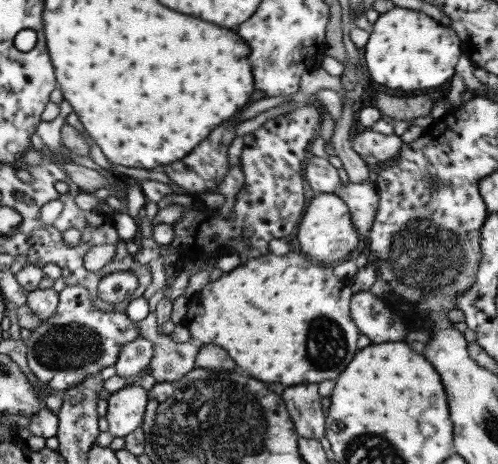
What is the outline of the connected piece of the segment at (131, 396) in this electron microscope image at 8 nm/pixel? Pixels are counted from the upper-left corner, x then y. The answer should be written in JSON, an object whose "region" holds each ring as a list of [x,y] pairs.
{"region":[[[137,383],[110,393],[104,415],[108,432],[115,438],[121,438],[133,432],[142,423],[146,404],[146,391]]]}

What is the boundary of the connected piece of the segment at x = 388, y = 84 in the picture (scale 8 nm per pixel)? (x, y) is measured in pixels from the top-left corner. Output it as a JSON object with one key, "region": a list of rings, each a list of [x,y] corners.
{"region":[[[391,8],[381,13],[381,16],[373,22],[372,28],[366,44],[361,48],[366,72],[370,76],[369,81],[391,90],[421,90],[421,88],[435,88],[451,78],[461,48],[459,48],[459,39],[450,25],[441,26],[419,11]]]}

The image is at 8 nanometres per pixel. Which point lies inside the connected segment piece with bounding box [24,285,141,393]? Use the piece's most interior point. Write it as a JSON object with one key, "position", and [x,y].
{"position":[77,340]}

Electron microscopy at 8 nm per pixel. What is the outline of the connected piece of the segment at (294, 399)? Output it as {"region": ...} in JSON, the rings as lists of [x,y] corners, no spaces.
{"region":[[[317,384],[289,386],[281,392],[281,400],[298,437],[318,440],[324,436],[325,412],[321,410]]]}

